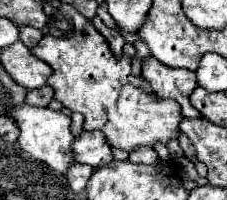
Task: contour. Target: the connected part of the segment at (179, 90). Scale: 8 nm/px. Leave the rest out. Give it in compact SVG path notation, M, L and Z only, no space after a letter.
M144 58L142 76L150 82L150 88L160 98L172 98L180 104L180 114L184 118L200 118L200 112L190 104L188 96L196 88L194 72L180 68L166 68L154 58Z

